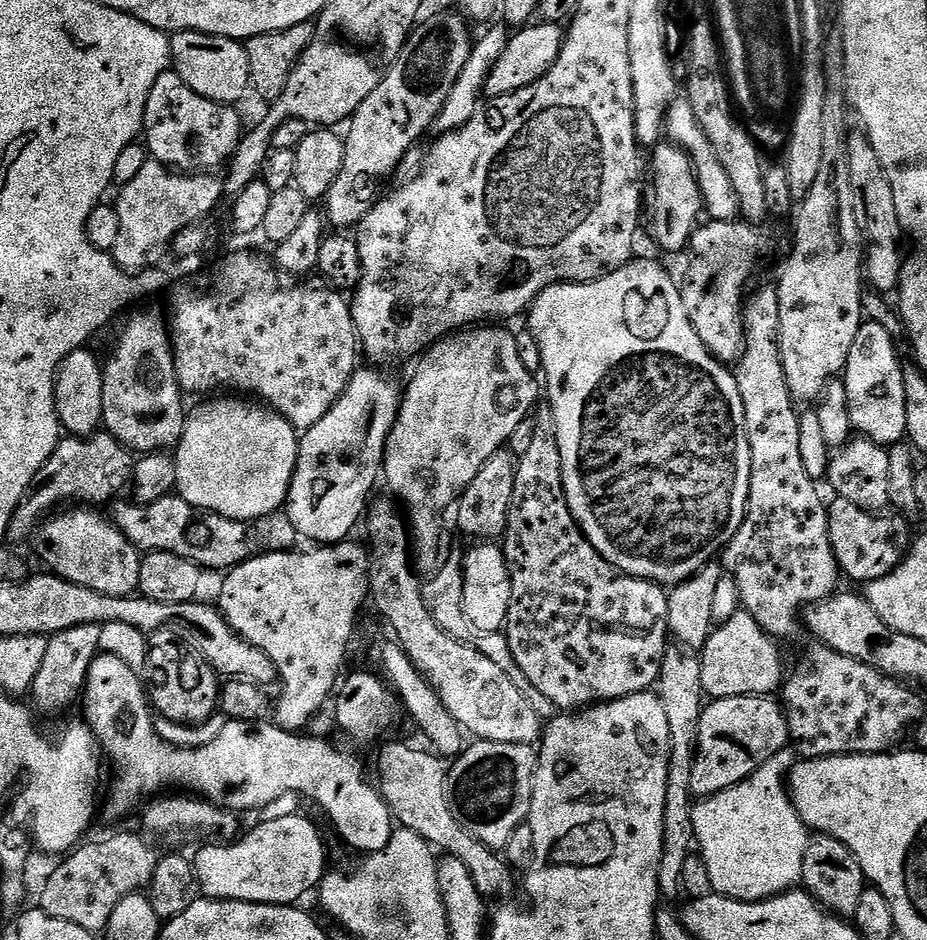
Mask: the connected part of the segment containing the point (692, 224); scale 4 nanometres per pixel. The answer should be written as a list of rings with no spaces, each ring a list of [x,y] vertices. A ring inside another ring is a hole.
[[[661,142],[652,152],[652,232],[664,252],[680,252],[689,247],[704,212],[694,166],[677,144]]]

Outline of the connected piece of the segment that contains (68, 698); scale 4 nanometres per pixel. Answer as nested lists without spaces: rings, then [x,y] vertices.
[[[101,625],[76,626],[70,630],[59,632],[51,637],[46,646],[46,658],[42,658],[42,667],[38,670],[38,678],[34,678],[31,699],[36,699],[35,707],[44,712],[64,712],[72,703],[81,699],[88,683],[90,666],[101,655]]]

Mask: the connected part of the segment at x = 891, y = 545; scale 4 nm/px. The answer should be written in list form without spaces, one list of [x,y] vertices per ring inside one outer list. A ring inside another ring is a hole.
[[[836,498],[833,501],[828,504],[828,529],[841,573],[847,579],[849,576],[866,585],[893,572],[902,563],[910,547],[907,522],[900,516],[867,512],[843,499]]]

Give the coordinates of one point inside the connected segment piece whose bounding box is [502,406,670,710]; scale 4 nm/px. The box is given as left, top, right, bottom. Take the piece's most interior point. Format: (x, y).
(582, 632)

